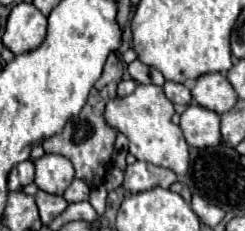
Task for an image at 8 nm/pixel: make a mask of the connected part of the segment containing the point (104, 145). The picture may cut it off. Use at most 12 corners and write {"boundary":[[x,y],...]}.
{"boundary":[[110,54],[82,112],[44,150],[66,156],[76,178],[102,186],[116,132],[104,106],[122,64]]}

